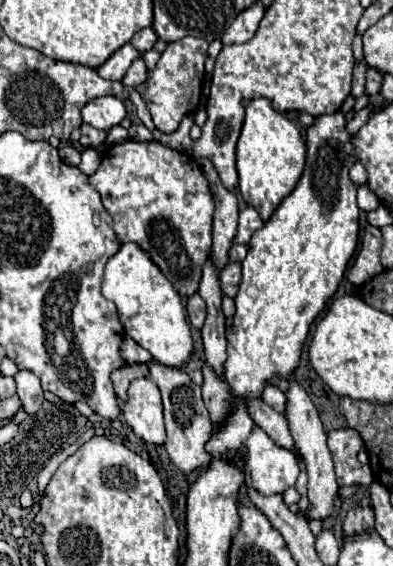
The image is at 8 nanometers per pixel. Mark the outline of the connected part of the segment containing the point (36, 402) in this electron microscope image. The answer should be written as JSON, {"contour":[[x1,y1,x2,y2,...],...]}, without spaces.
{"contour":[[20,370,16,376,16,394,22,402,22,408,26,414,36,414,44,402,44,392,40,388,40,380,28,372,28,370]]}

